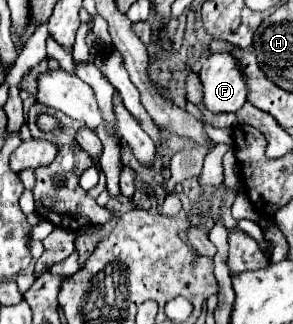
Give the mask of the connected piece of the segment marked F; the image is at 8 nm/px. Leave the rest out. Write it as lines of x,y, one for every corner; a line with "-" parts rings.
228,52
210,54
200,70
204,104
210,112
236,112
248,100
244,70

